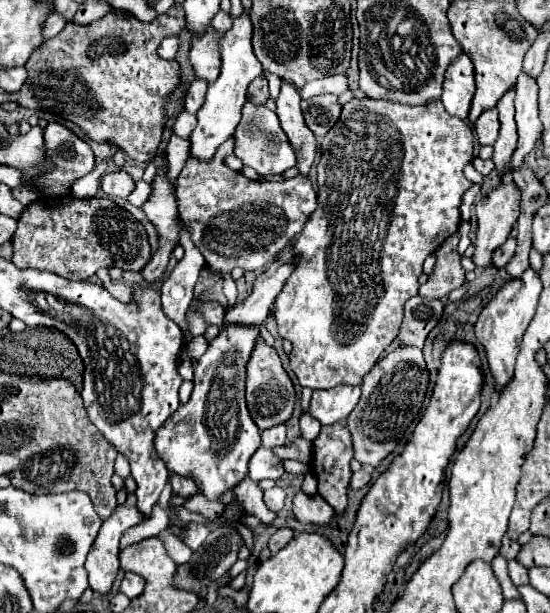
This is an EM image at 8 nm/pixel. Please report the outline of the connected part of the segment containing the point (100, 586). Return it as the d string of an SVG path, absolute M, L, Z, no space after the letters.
M128 493L126 501L122 505L116 505L112 517L102 521L100 533L98 533L94 545L90 547L90 553L86 559L86 571L88 571L90 587L94 591L108 595L108 591L114 583L116 571L120 567L118 541L126 529L138 525L144 519L146 517L136 511L136 495Z

